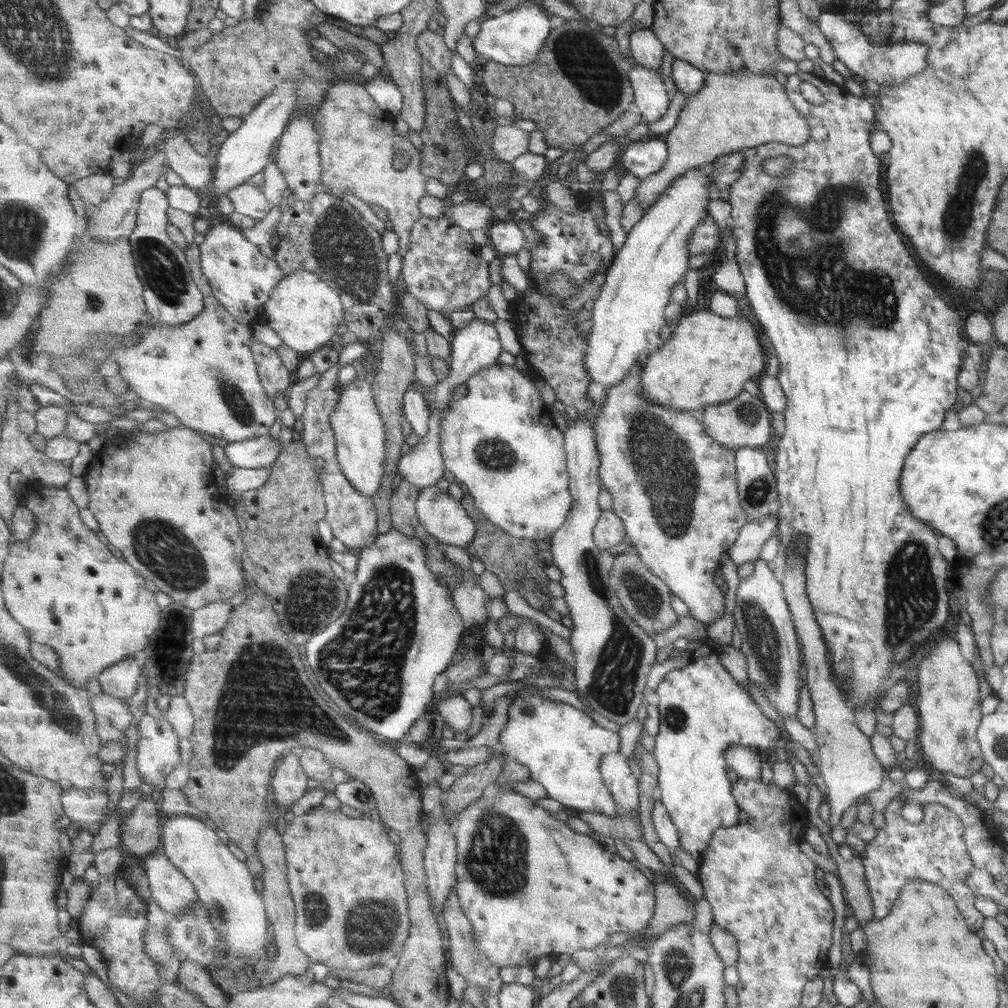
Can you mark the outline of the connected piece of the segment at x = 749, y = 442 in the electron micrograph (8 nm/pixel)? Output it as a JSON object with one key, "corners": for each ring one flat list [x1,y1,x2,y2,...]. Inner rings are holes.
{"corners":[[747,391,728,402,707,406,699,413,699,417,707,433,716,439,716,442,735,450,740,447,762,448,768,443,774,431,771,425,771,412,765,402,758,400,758,396,756,398,750,396]]}

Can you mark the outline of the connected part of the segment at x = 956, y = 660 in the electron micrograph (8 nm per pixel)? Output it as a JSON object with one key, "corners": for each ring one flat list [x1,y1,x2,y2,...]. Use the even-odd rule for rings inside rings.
{"corners":[[952,636,942,637,936,645,936,637,927,646,932,647,924,655,918,669,918,716,920,756,942,773,952,772,962,778,970,778,980,771,983,759,977,730,981,723,981,698,979,678,970,663,962,656,959,644]]}

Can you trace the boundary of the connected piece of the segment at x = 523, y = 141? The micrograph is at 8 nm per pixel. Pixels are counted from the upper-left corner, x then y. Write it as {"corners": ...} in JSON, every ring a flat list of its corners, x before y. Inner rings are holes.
{"corners":[[516,123,511,126,498,126,493,138,493,149,501,160,514,162,517,158,531,152,532,134,518,127]]}

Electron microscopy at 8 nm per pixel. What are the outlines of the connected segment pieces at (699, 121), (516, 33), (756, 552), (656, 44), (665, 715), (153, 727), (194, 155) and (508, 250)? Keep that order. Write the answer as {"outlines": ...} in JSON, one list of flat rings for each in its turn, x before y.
{"outlines":[[[748,69,726,75,708,73,704,87,700,93,687,99,677,125,669,133,670,154,666,166,658,174,642,179,635,197,640,200,644,214,648,214,648,210,671,189,673,182,688,171,702,169,720,156,752,149,766,142,804,146,809,138,808,123,790,103,784,86,770,75,770,71,764,71,762,75]],[[526,2,524,6,481,21,481,30,474,39,474,48,478,55,490,62,500,63,508,67,519,66,526,69,537,63,540,53,550,38,558,21,542,2]],[[777,513,760,517,756,522,750,522,740,529,734,545,728,549,728,554,734,565,754,563,760,557,764,543,772,536,772,530,776,528]],[[644,28,633,32,630,37,631,50,637,64,646,66,646,68,658,72,661,76,667,48,656,31,652,28]],[[720,650,669,672,658,691,661,698,659,707,662,724,654,754,661,766,662,799,680,830,683,848,696,860,703,856,715,831,738,823,740,806,733,795,732,783,726,777,728,762,725,750,731,744,752,748,774,748,781,732,766,715,762,716,752,698,742,690,742,686,738,686,738,682,728,674,728,670,724,670,718,652]],[[145,713,139,723,141,739,138,743,137,766,142,780,152,785,152,788,164,790,168,784,168,777,184,762,180,748,181,736,176,732,175,726,164,716,157,717]],[[179,130,165,133,157,148,169,158,171,168,185,181,186,186,204,190,215,180,215,158,198,152]],[[512,220,504,222,495,222,490,228,489,233,491,242,495,245,501,257,509,254,518,254,526,248,528,240,524,230]]]}

